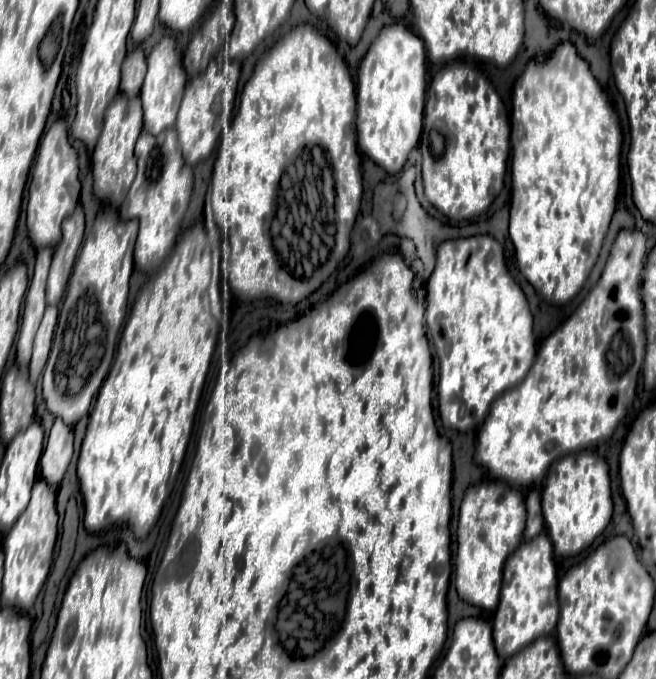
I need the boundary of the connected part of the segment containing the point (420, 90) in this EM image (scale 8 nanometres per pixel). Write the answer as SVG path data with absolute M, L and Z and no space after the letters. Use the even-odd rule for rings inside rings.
M403 22L385 26L359 66L355 120L359 148L387 174L399 174L419 144L427 94L425 70L425 46Z

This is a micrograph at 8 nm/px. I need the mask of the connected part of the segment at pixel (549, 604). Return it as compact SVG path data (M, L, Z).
M543 532L531 542L523 542L505 562L501 600L493 614L493 640L499 658L509 660L537 638L551 636L557 628L557 618L557 566L553 560L553 544Z

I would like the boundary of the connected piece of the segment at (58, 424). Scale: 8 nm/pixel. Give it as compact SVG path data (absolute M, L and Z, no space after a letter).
M57 418L39 462L45 482L49 482L55 490L59 488L71 464L71 458L73 458L73 428L61 422L61 418Z

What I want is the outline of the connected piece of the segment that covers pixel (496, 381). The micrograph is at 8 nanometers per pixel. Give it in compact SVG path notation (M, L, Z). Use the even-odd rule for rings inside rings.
M491 236L447 240L437 250L437 266L427 280L427 310L425 322L439 356L439 410L445 426L465 432L481 424L489 412L491 402L505 390L517 386L537 354L537 340L533 334L533 314L529 310L525 292L509 276L501 244Z

